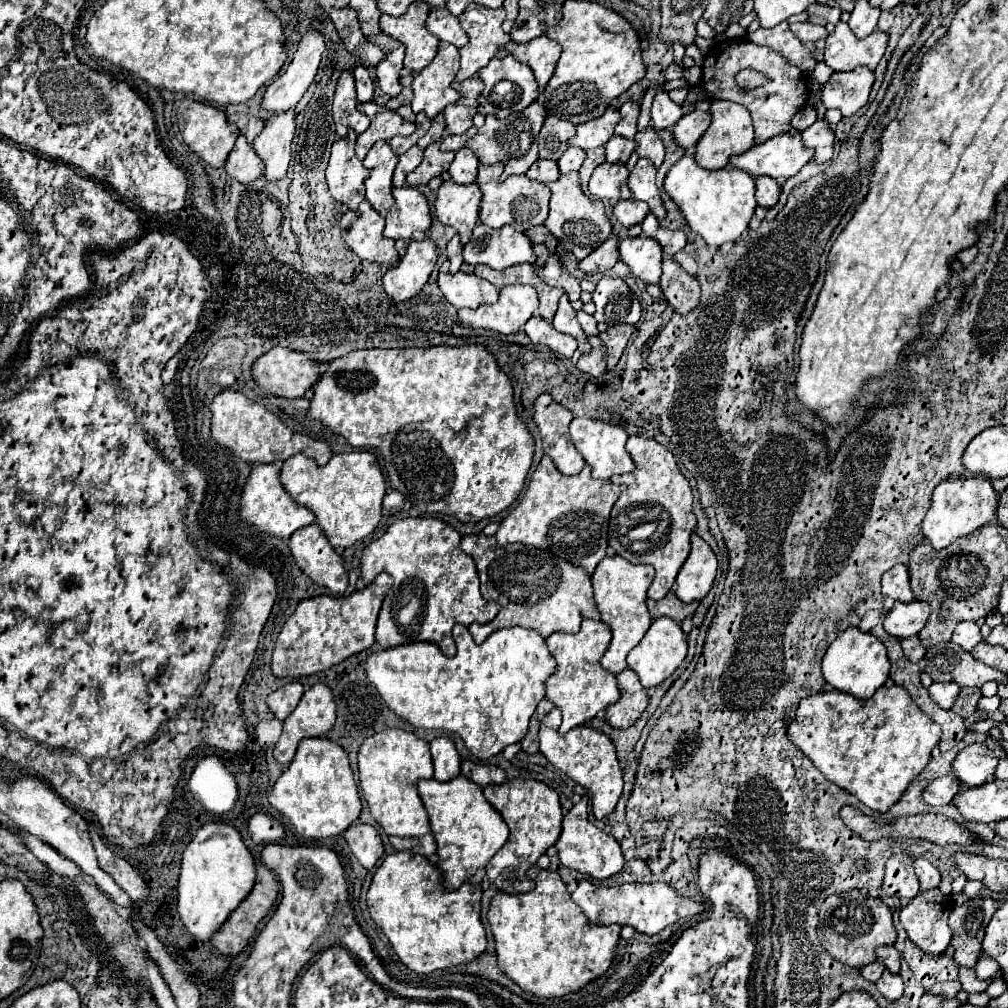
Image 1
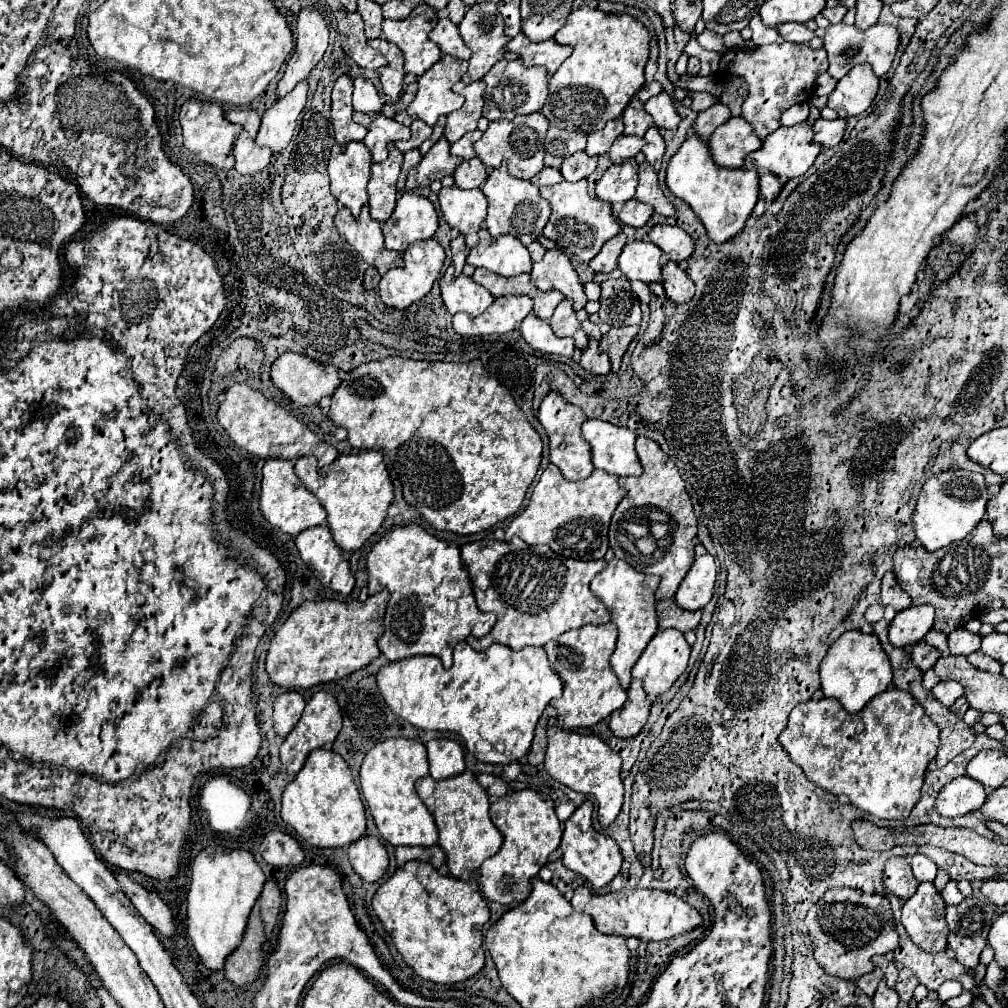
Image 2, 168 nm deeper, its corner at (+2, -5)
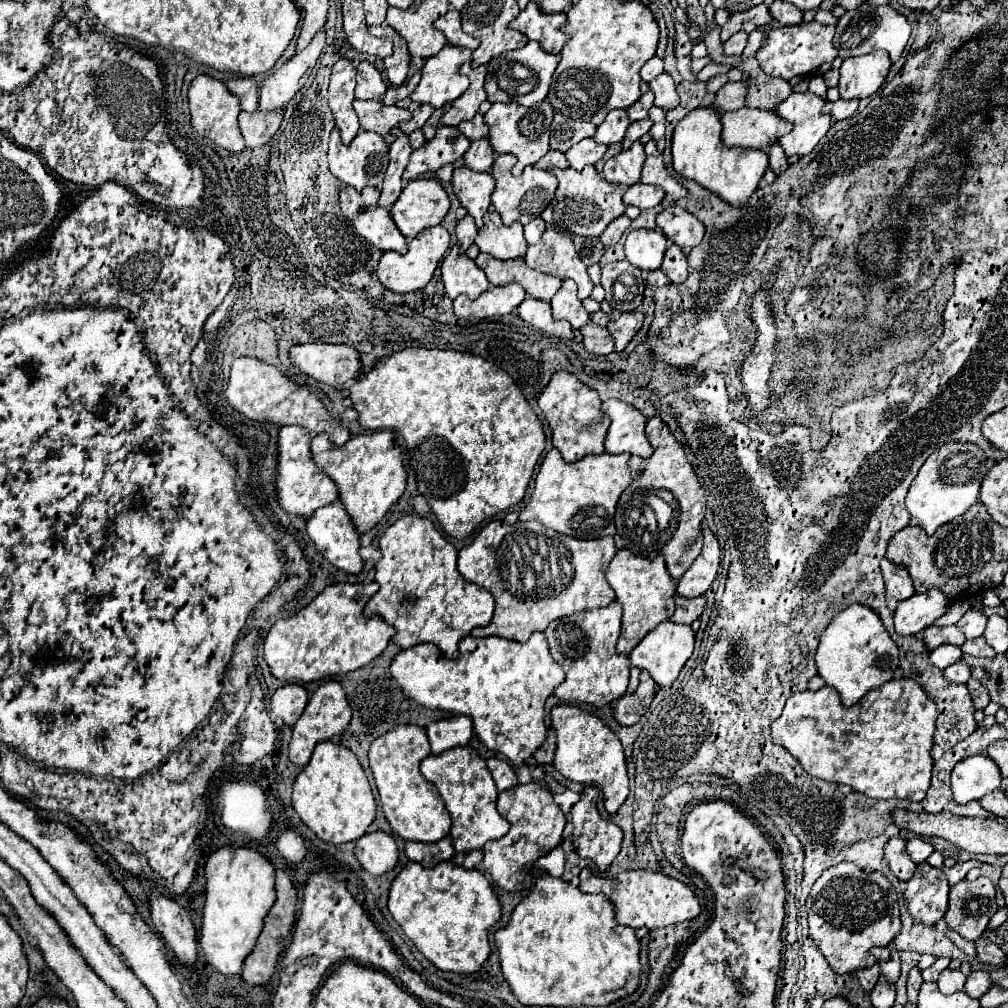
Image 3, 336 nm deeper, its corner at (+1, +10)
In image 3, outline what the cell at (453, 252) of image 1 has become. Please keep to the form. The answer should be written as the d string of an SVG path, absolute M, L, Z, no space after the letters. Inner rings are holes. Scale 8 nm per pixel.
M470 215L462 217L456 225L456 237L458 237L458 245L460 245L460 253L466 253L466 249L474 243L474 237L476 237L476 225L472 221Z

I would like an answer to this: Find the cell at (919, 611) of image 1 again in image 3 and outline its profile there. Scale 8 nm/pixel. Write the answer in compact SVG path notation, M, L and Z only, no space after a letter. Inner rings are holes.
M930 589L926 593L916 593L910 599L898 603L894 611L894 627L898 635L916 635L922 629L930 627L940 615L948 611L948 599Z

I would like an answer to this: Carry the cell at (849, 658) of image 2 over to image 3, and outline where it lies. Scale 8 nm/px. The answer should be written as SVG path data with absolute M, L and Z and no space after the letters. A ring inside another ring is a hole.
M850 605L824 629L816 651L816 667L826 685L840 693L842 705L850 707L856 705L870 689L876 689L880 683L892 679L898 667L898 647L870 607Z

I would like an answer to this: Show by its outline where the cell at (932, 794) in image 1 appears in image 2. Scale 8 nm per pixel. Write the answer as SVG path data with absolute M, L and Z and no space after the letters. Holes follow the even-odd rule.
M959 776L939 792L935 808L945 818L957 818L969 812L977 812L985 804L985 798L987 792L981 784L977 784L977 780Z

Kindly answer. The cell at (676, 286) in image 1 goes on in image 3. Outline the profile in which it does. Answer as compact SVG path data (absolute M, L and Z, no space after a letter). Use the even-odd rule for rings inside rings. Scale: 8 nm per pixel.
M670 245L666 249L666 255L664 255L664 263L660 267L668 279L672 283L684 283L686 277L688 277L688 263L686 263L686 255L682 253L682 249L678 245Z

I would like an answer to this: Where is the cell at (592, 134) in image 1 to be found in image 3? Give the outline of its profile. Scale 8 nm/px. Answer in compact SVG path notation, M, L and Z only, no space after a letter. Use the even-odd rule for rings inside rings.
M614 109L606 115L604 123L596 129L594 141L596 143L606 143L606 145L620 143L628 125L630 125L630 119L628 119L626 111L624 109Z

